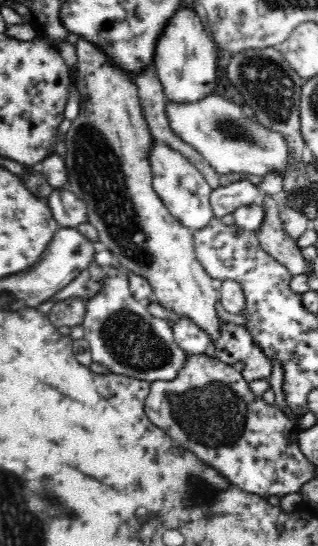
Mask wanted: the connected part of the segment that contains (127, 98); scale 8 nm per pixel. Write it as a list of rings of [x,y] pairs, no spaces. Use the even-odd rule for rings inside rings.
[[[79,37],[76,45],[77,54],[77,89],[80,92],[80,113],[76,119],[70,122],[69,130],[65,137],[65,145],[67,147],[65,166],[67,169],[67,182],[65,187],[68,191],[72,193],[79,192],[85,201],[85,206],[87,207],[87,221],[94,225],[97,229],[97,234],[99,237],[99,243],[101,248],[109,249],[111,253],[116,257],[119,262],[128,269],[129,273],[134,273],[144,277],[151,285],[153,290],[153,299],[157,303],[165,308],[166,310],[172,310],[177,314],[182,314],[186,318],[192,320],[196,325],[200,326],[208,336],[210,336],[212,345],[218,341],[220,337],[220,319],[217,316],[215,309],[216,303],[220,300],[220,293],[217,289],[216,284],[218,281],[216,279],[210,278],[208,272],[204,269],[204,266],[198,261],[195,252],[195,243],[193,242],[194,236],[193,232],[188,228],[185,228],[169,211],[164,205],[162,198],[158,196],[158,192],[154,190],[152,186],[152,166],[150,166],[150,147],[154,143],[154,137],[150,128],[148,128],[148,122],[144,117],[144,112],[142,111],[142,106],[140,105],[140,98],[138,97],[137,86],[134,81],[129,77],[125,71],[121,68],[115,66],[115,63],[110,61],[110,58],[105,55],[105,53],[96,47],[93,43],[86,41],[84,38]]]

